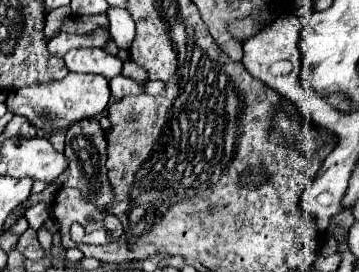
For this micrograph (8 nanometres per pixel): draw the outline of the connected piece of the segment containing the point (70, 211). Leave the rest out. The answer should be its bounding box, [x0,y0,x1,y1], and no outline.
[53,188,101,248]

